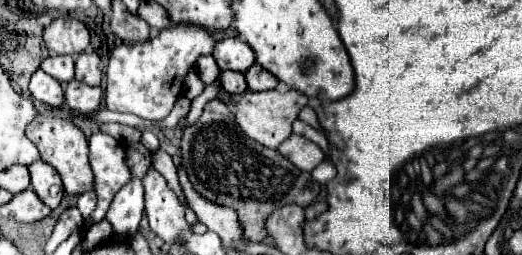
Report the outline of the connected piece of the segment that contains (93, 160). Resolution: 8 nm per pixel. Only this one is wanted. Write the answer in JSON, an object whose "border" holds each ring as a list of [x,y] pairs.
{"border":[[[99,131],[93,133],[89,137],[89,151],[89,163],[95,173],[97,207],[87,223],[99,223],[107,213],[115,193],[133,179],[133,173],[125,163],[125,145],[113,137]]]}

